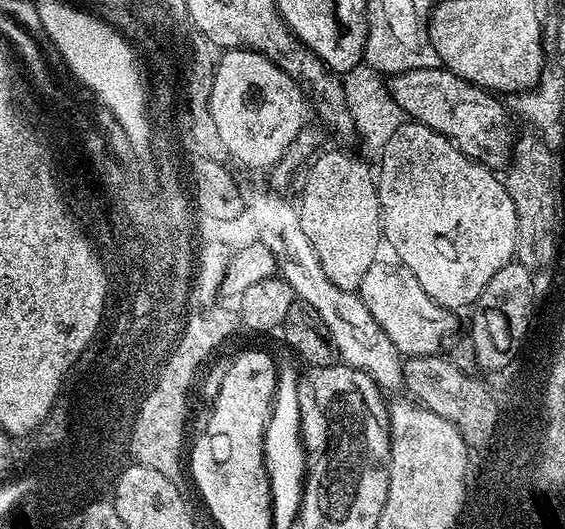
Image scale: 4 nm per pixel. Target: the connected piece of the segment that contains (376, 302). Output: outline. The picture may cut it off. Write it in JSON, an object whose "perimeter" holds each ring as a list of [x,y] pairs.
{"perimeter":[[[374,261],[370,267],[368,288],[369,284],[370,313],[403,357],[437,355],[441,351],[442,342],[453,334],[449,330],[432,328],[430,318],[426,318],[424,312],[416,312],[416,298],[427,294],[410,270],[394,262]]]}

